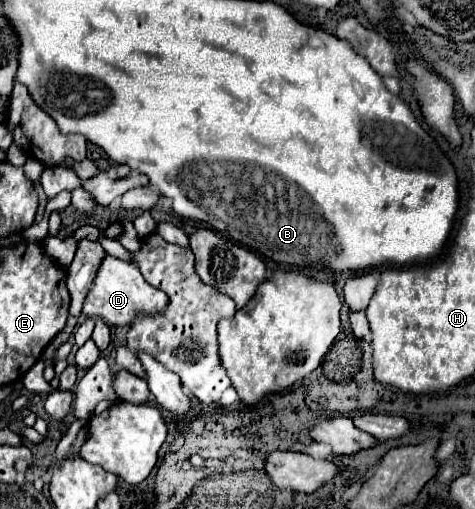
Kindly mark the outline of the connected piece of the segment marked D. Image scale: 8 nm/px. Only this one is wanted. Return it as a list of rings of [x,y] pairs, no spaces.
[[[106,257],[102,267],[98,269],[98,279],[94,279],[94,287],[90,289],[90,295],[84,301],[82,307],[82,315],[96,319],[102,317],[106,319],[108,325],[120,325],[120,327],[128,327],[130,323],[134,323],[136,319],[140,319],[140,315],[160,315],[166,311],[166,303],[170,303],[168,295],[156,287],[152,287],[150,283],[146,283],[146,279],[142,277],[140,269],[134,267],[134,263],[126,263],[122,259],[116,257]]]

